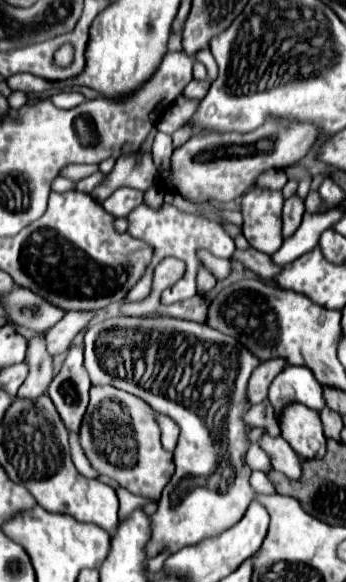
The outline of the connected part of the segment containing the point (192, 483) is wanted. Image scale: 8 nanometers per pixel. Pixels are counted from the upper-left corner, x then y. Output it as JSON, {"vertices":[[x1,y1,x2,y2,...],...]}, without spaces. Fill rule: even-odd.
{"vertices":[[119,316,119,318,107,318,103,322,97,322,97,324,89,326,85,330,85,360,87,360,87,372,89,372,91,384,95,384,95,386,115,386,119,390,135,394,141,400,145,400,153,410,159,410,159,412,167,414,181,428,179,444,175,448,175,466,177,466,177,470,175,470,173,478,169,480,169,484,165,486,165,490,161,494,157,512,151,516,151,522,153,522,151,524,153,526,151,538,153,540,147,546,147,556,151,558,155,552,159,552,163,548,175,548,175,552,177,552,183,546,197,544,199,540,205,540,207,536,217,536,217,532,223,532,231,524,237,524,243,518,243,512,247,510,247,504,251,502,251,496,255,496,255,492,253,492,253,488,249,484,251,468,245,464,245,454,247,454,249,444,251,444,249,442,251,426,243,420,243,416,251,410,251,402,247,398,247,382,249,382,251,372,261,364,261,360,249,348,245,348,243,344,235,342,235,338,227,338,223,332,219,332,219,330,215,330,215,328,211,328,207,324,191,322,191,320,179,320,179,318,169,318,169,316,163,316,163,318,129,318,129,316]]}

